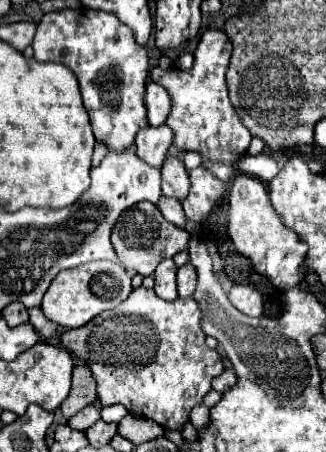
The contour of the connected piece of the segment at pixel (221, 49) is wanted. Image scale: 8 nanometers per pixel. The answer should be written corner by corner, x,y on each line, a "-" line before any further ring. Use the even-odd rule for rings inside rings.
210,29
200,37
200,43
194,51
194,65
190,71
163,70
154,67
150,79
162,85
172,101
172,109
166,125
174,131
174,145
182,151
198,151
204,161
224,161
236,163
250,145
250,131
242,125
240,117
234,113
234,107
228,99
226,89
226,69
232,53
232,43
226,33
220,29

